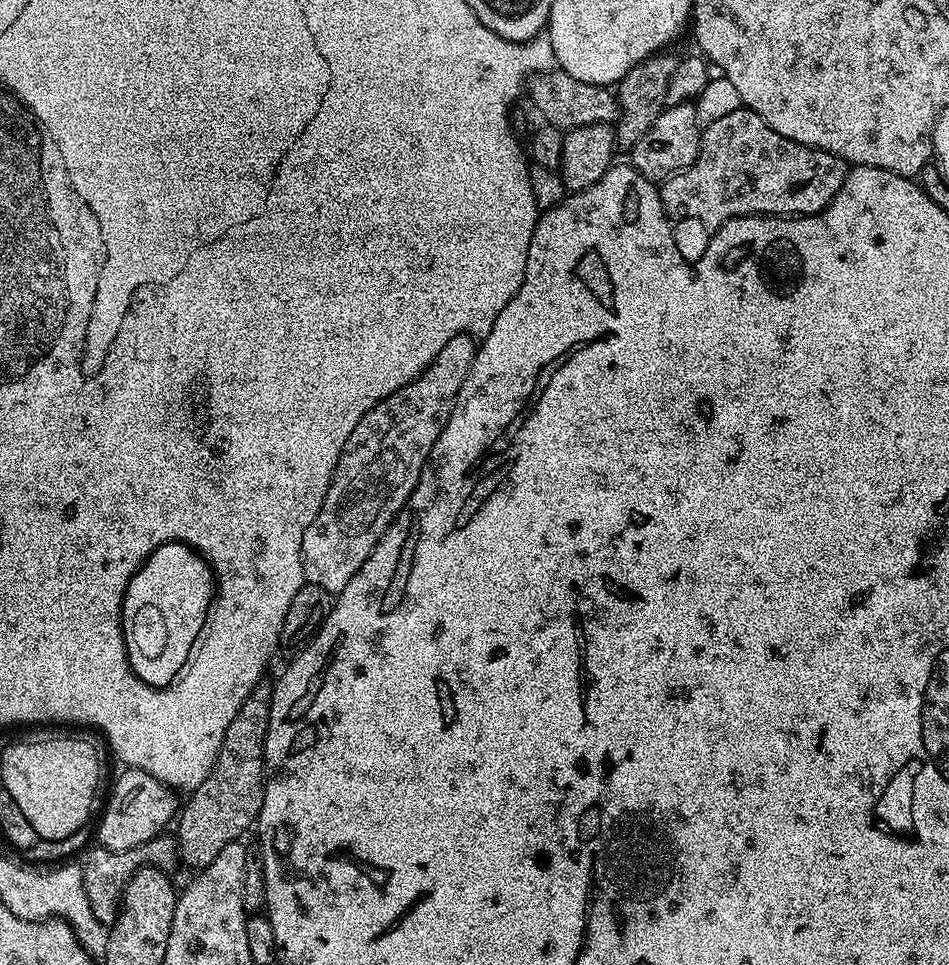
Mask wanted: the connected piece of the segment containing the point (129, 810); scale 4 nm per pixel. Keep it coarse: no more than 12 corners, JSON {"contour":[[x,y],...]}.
{"contour":[[141,768],[116,780],[94,836],[134,850],[173,823],[177,793]]}

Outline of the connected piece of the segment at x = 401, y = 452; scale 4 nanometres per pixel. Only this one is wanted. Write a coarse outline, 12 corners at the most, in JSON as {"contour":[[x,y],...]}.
{"contour":[[477,341],[369,410],[302,534],[339,594],[410,498]]}

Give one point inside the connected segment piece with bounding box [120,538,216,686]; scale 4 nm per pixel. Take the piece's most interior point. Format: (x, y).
(170, 574)

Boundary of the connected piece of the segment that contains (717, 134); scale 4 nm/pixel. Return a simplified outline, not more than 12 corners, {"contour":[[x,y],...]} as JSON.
{"contour":[[741,106],[659,185],[669,217],[812,216],[849,165]]}

